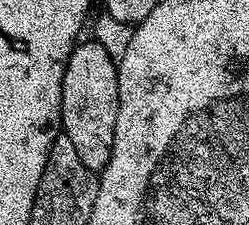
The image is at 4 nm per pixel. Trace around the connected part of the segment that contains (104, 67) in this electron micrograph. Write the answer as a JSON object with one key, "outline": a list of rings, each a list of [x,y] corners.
{"outline":[[[93,38],[85,40],[76,43],[65,66],[65,78],[61,82],[61,132],[73,142],[84,166],[98,174],[109,162],[109,154],[113,154],[119,109],[119,65],[105,46]]]}

